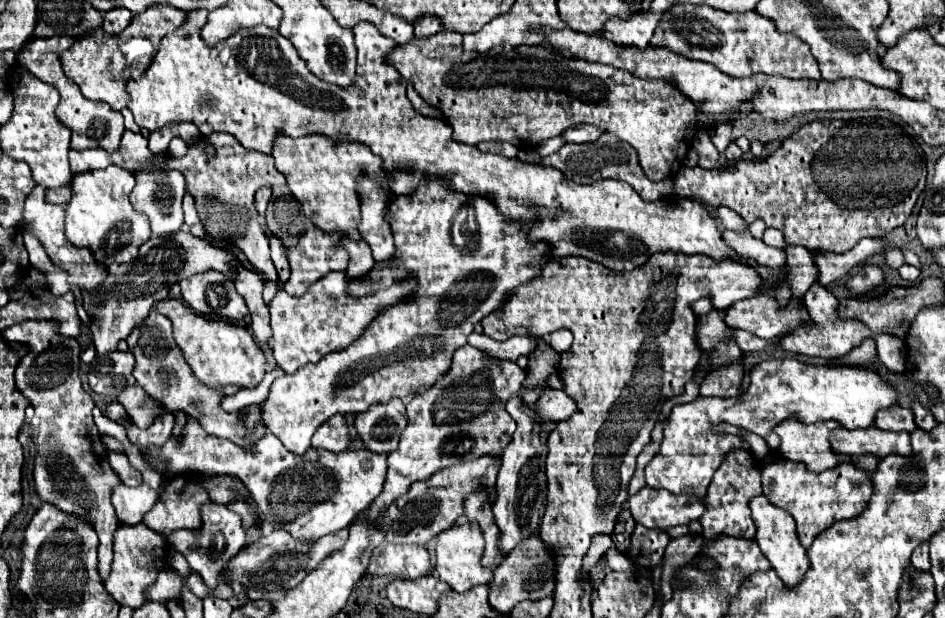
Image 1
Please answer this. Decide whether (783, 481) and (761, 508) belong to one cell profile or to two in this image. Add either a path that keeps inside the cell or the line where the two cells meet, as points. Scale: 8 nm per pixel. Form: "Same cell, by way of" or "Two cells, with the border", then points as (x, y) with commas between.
Two cells, with the border (763, 495), (774, 506), (790, 513), (790, 516), (794, 518), (796, 534), (800, 539), (800, 544), (807, 549)

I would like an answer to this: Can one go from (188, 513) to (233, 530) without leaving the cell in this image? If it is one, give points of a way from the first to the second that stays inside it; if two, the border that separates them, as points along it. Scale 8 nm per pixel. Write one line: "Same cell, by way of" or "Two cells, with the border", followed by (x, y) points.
Two cells, with the border (201, 528), (202, 516), (200, 516), (200, 508), (203, 505), (212, 505), (213, 503)

